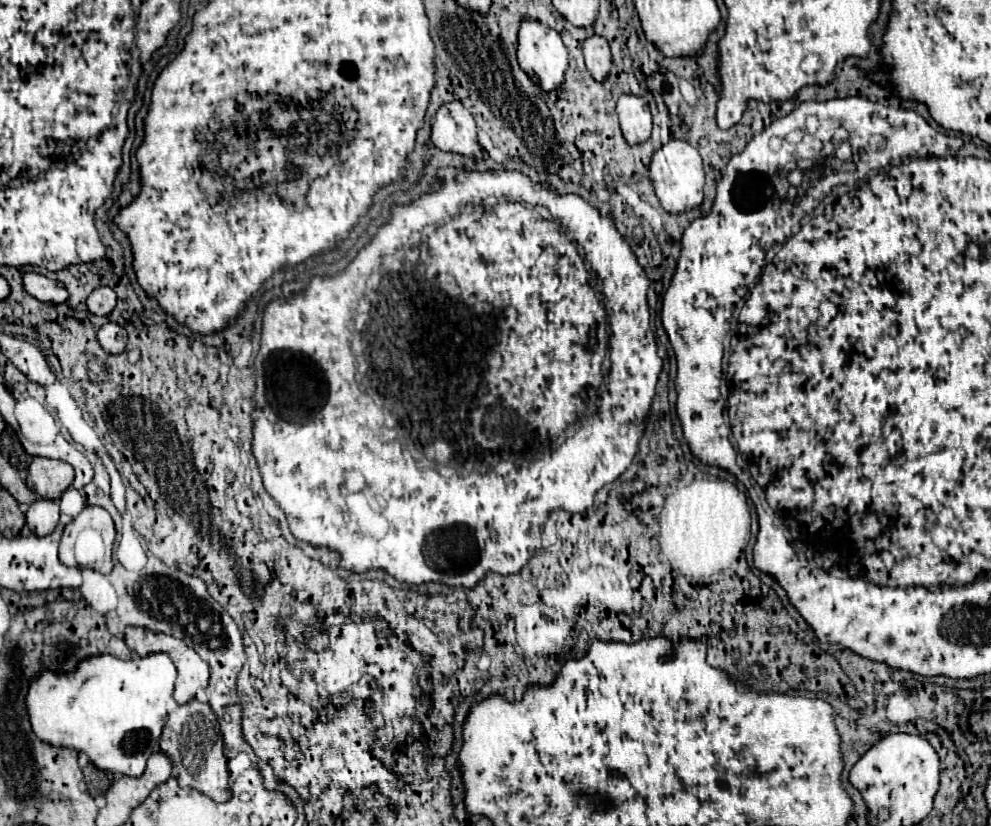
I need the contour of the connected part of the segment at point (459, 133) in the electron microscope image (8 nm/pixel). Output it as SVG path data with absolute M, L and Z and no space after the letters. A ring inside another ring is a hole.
M458 102L442 104L432 118L432 144L444 152L458 152L480 158L482 146L476 140L476 124L472 114Z

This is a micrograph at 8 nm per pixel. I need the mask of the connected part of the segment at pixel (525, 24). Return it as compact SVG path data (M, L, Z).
M522 18L520 30L518 30L518 62L520 62L520 68L536 84L540 84L546 92L550 92L550 90L558 88L564 80L564 72L568 68L568 54L566 54L566 46L564 46L560 34L554 28L550 28L548 24L544 24L540 20Z

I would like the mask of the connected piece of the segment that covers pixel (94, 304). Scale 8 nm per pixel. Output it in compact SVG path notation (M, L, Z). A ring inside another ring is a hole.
M100 286L88 296L88 310L96 316L108 316L114 310L114 306L116 306L116 292L108 286Z

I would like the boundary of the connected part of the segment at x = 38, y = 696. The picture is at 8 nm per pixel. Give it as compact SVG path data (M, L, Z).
M162 652L130 660L118 660L116 656L96 656L84 660L74 674L58 676L52 672L44 672L30 684L26 696L34 734L54 746L66 746L76 748L78 752L86 752L100 770L140 776L146 768L148 756L158 750L160 734L164 732L169 713L180 706L173 697L176 677L174 662Z

